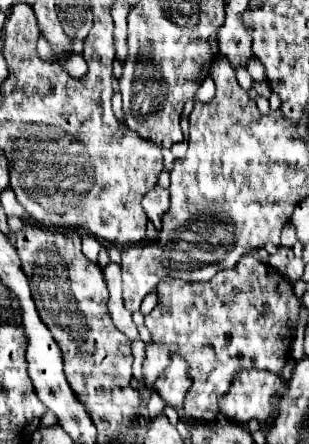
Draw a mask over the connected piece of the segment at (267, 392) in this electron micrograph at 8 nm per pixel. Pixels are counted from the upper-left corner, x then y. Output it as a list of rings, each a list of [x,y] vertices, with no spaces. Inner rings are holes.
[[[241,369],[233,377],[231,389],[223,399],[221,413],[239,423],[259,419],[259,423],[265,425],[269,419],[273,419],[273,401],[281,399],[287,389],[289,383],[275,373]]]

